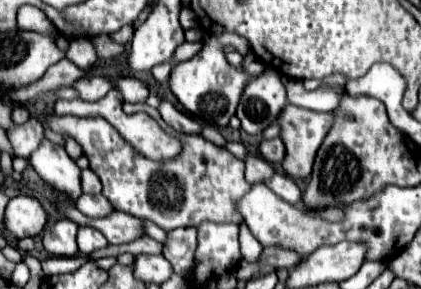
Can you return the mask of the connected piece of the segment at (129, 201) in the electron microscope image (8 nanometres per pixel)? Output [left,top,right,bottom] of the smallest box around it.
[44,110,250,231]

